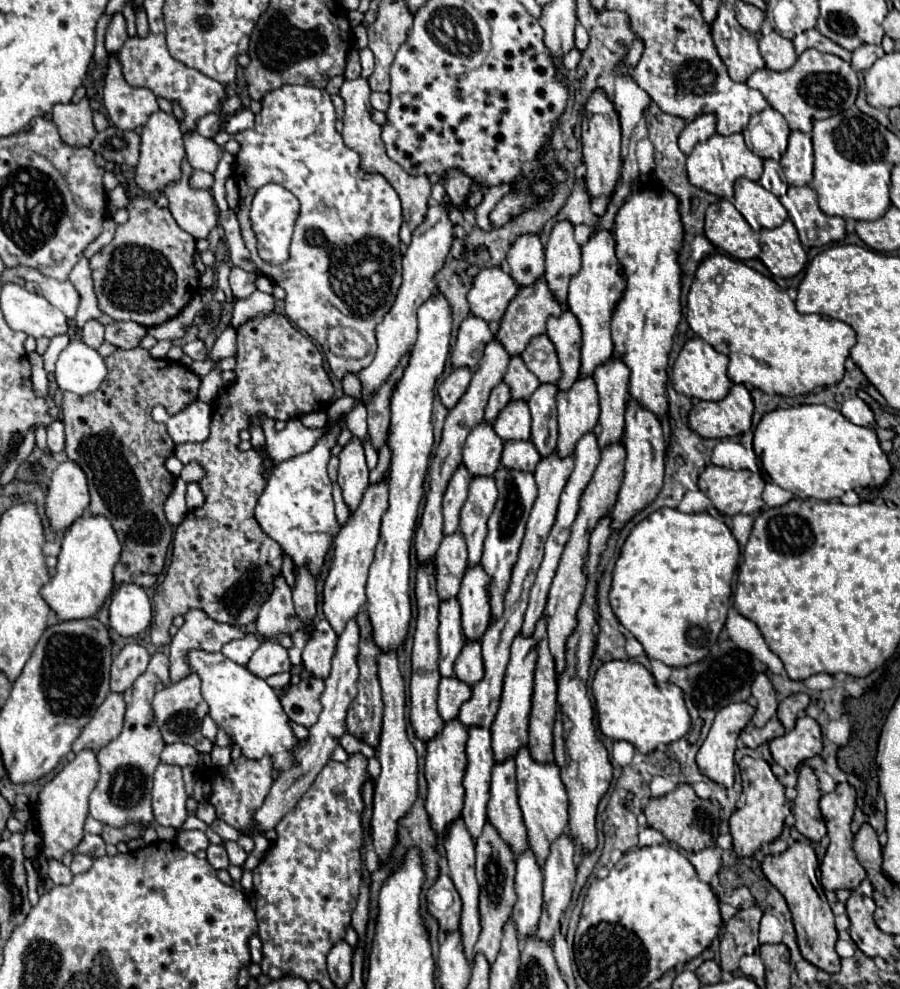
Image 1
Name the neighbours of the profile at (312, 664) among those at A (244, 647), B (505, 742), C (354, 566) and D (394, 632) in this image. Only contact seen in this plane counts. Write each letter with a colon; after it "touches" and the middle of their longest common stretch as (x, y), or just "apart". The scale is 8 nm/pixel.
A: apart
B: apart
C: touches (331, 627)
D: apart

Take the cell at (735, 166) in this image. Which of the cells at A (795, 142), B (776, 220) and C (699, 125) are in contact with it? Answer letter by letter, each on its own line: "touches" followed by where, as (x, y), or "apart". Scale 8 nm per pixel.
A: apart
B: touches (737, 179)
C: touches (701, 141)

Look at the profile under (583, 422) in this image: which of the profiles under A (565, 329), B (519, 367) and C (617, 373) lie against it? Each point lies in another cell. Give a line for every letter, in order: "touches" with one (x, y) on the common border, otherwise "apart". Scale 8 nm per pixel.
A: touches (570, 386)
B: apart
C: touches (598, 401)

